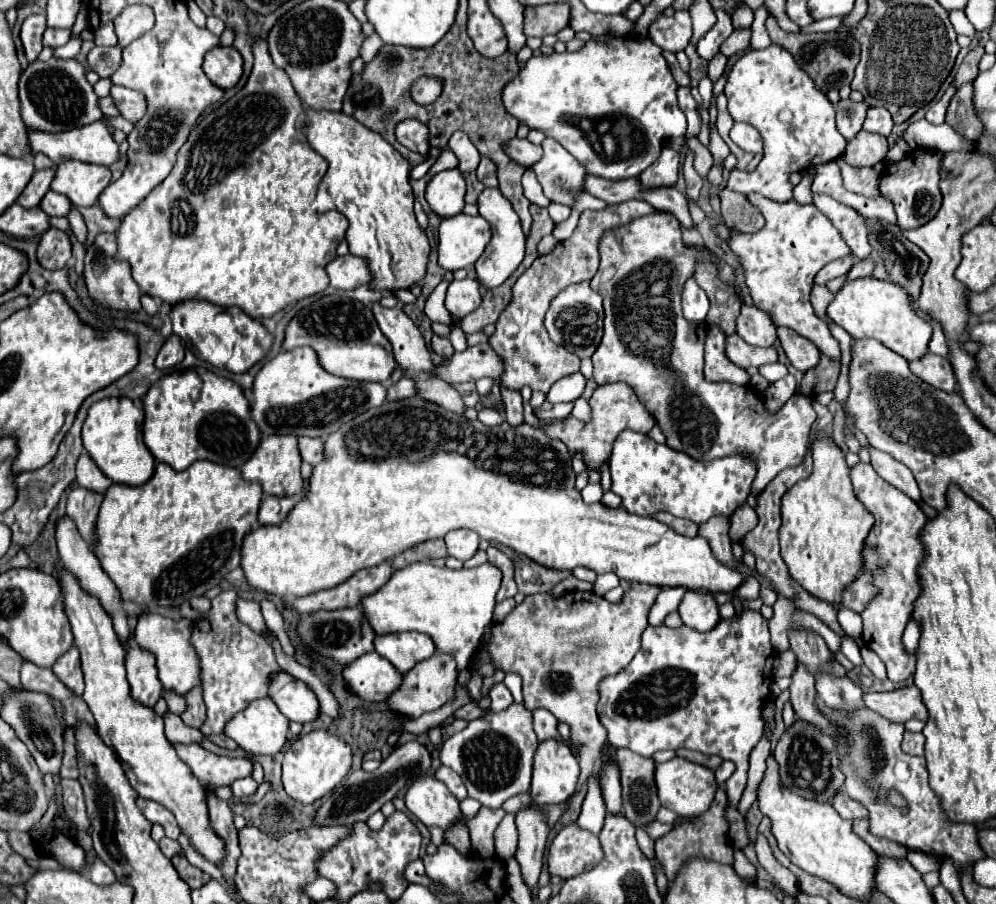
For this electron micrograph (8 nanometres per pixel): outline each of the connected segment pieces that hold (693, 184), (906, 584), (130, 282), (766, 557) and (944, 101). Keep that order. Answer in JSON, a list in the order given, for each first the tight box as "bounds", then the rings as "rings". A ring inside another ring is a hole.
[{"bounds":[683,142,703,202],"rings":[[[687,142],[683,144],[683,150],[685,150],[683,174],[685,174],[685,178],[687,178],[687,196],[697,202],[699,190],[701,190],[701,186],[703,186],[703,178],[701,178],[701,176],[695,172],[695,168],[693,168],[693,152],[691,152],[691,148],[687,146]]]},{"bounds":[849,462,927,682],"rings":[[[857,462],[849,468],[849,478],[855,490],[855,496],[863,502],[867,512],[875,516],[875,526],[865,542],[863,558],[865,568],[875,574],[875,586],[879,588],[879,596],[875,596],[869,606],[865,608],[863,616],[863,642],[871,648],[887,666],[887,676],[891,682],[903,682],[915,672],[915,654],[909,654],[903,648],[901,636],[911,620],[913,604],[921,594],[921,580],[919,580],[919,566],[925,560],[925,548],[919,540],[923,526],[927,524],[927,516],[923,510],[899,488],[883,482],[881,476],[873,470],[871,464]]]},{"bounds":[85,234,141,312],"rings":[[[99,234],[91,246],[87,246],[85,256],[85,284],[89,290],[89,298],[99,302],[109,310],[125,310],[125,312],[139,312],[141,310],[141,292],[135,280],[131,278],[131,268],[127,262],[115,260],[117,244],[115,234]]]},{"bounds":[743,450,813,606],"rings":[[[811,450],[807,452],[807,456],[803,458],[803,462],[795,468],[789,468],[789,470],[783,470],[779,472],[769,484],[767,488],[759,494],[759,500],[757,500],[757,506],[755,506],[755,512],[759,516],[759,524],[743,538],[743,546],[749,548],[755,558],[757,558],[757,572],[759,576],[763,576],[769,586],[773,586],[777,590],[777,596],[785,596],[787,600],[791,600],[791,604],[795,606],[795,588],[793,588],[793,582],[791,582],[791,576],[787,572],[787,566],[783,564],[781,560],[781,554],[779,554],[779,526],[781,526],[781,498],[783,494],[799,480],[805,480],[813,470],[813,460],[811,460]]]},{"bounds":[927,86,955,124],"rings":[[[951,86],[943,96],[941,96],[941,100],[935,104],[935,106],[931,106],[929,108],[929,112],[927,112],[927,120],[929,122],[933,122],[933,124],[943,124],[945,122],[945,112],[947,112],[947,106],[949,106],[949,100],[953,98],[953,94],[955,94],[955,88]]]}]

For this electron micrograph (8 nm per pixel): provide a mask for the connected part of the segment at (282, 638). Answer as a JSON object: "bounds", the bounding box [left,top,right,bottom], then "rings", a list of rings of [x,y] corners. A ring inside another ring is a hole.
{"bounds":[261,599,293,656],"rings":[[[265,599],[261,602],[261,611],[268,628],[275,632],[281,646],[283,646],[283,652],[293,656],[293,646],[291,646],[291,640],[287,636],[285,631],[285,622],[277,607],[269,600]]]}

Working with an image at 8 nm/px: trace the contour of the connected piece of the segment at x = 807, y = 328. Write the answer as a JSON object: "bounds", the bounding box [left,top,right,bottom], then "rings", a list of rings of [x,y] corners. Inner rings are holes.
{"bounds":[729,194,851,360],"rings":[[[749,194],[747,198],[761,210],[767,224],[757,234],[737,234],[729,246],[745,268],[745,282],[755,306],[759,310],[767,310],[777,326],[791,328],[803,338],[811,340],[831,360],[841,360],[839,342],[831,336],[827,324],[815,316],[813,306],[807,300],[819,268],[831,260],[851,256],[851,248],[847,248],[843,236],[831,224],[831,220],[813,204],[803,206],[795,200],[781,204],[759,194]]]}

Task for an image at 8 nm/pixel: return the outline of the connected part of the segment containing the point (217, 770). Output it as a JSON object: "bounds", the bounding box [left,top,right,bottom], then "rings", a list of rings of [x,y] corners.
{"bounds":[173,742,253,786],"rings":[[[197,742],[191,744],[173,744],[177,756],[191,768],[193,776],[201,784],[211,786],[229,786],[237,778],[245,778],[251,774],[253,764],[247,758],[229,758],[229,756],[217,756],[205,748],[201,748]]]}

